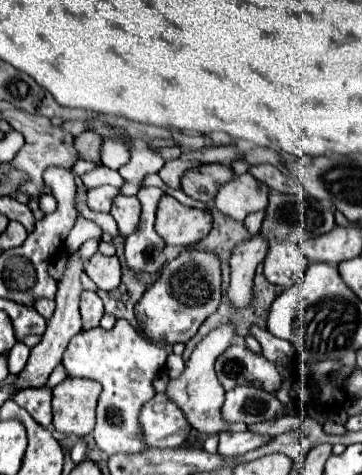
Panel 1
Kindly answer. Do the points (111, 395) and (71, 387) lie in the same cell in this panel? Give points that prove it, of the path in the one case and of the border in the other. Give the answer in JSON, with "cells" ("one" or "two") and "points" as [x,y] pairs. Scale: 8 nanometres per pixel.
{"cells":"two","points":[[68,377],[87,378],[90,380],[95,380],[96,382],[99,382],[102,385],[102,391],[99,400],[97,401],[95,428],[91,435]]}

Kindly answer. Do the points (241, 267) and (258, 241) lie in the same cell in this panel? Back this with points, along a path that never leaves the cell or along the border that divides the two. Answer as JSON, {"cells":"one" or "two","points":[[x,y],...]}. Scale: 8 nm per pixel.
{"cells":"one","points":[[250,254]]}

